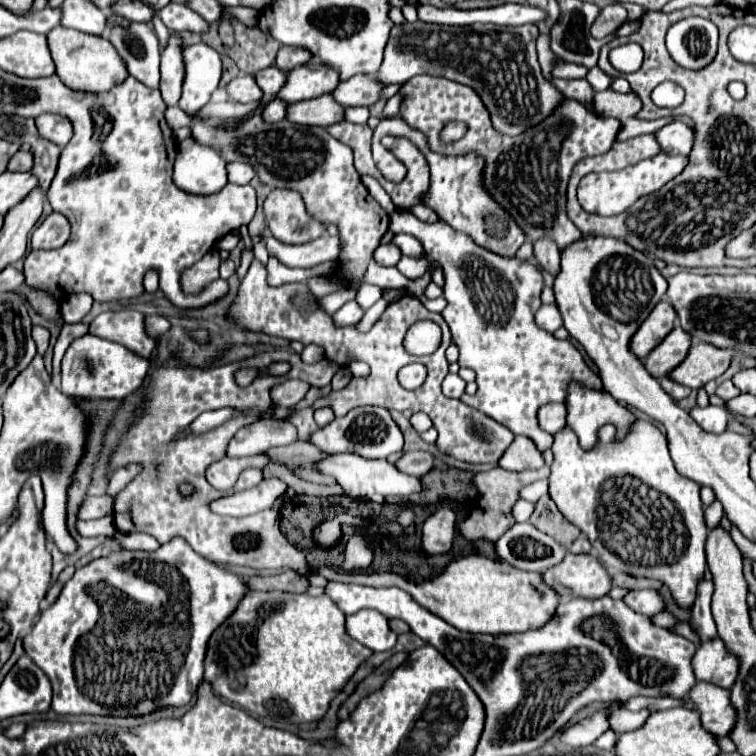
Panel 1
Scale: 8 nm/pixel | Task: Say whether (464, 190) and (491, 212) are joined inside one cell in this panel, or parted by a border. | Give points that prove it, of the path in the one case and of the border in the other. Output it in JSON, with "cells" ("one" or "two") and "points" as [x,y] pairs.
{"cells":"one","points":[[477,195]]}

